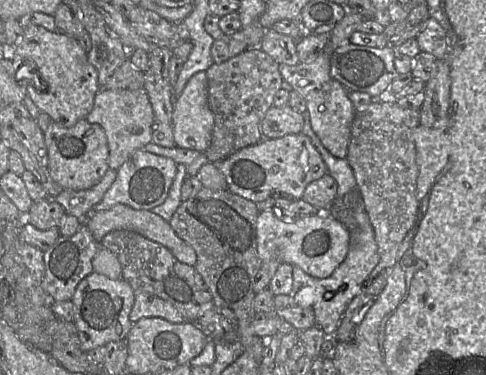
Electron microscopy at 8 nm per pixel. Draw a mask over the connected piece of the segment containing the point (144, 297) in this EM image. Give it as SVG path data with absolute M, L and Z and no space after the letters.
M134 291L135 300L130 312L132 323L146 317L157 317L171 323L185 323L183 314L171 303L142 291Z

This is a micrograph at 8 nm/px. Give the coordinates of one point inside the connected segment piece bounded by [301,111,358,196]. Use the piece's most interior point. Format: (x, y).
(338, 168)

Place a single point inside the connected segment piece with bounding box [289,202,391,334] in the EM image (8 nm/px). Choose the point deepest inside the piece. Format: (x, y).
(328, 297)

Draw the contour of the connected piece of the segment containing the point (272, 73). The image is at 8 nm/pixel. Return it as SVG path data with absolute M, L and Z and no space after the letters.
M248 48L241 54L239 54L225 62L222 62L219 64L214 63L206 70L207 81L208 81L208 103L209 103L209 107L213 113L213 116L214 116L214 126L213 126L213 131L212 131L211 144L210 144L209 148L202 153L208 159L208 161L210 163L218 163L221 160L230 156L231 154L235 153L236 151L238 151L244 147L254 145L263 139L263 135L261 132L261 121L263 120L268 109L273 106L273 101L274 101L274 97L275 97L276 93L280 89L284 89L282 87L284 79L279 71L279 66L280 66L280 64L278 62L276 62L271 56L269 56L266 52L262 51L261 49Z

